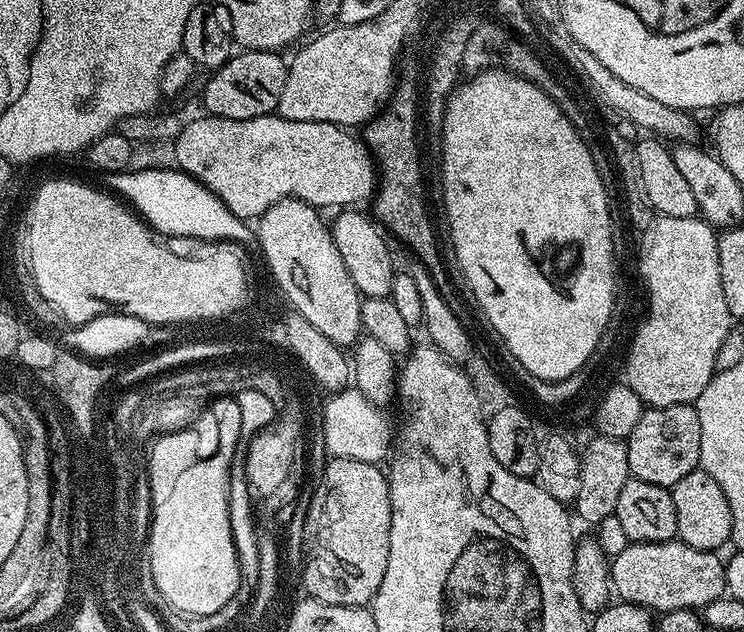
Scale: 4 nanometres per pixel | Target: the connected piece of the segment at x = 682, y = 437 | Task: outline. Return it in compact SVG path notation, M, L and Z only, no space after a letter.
M692 404L645 407L626 443L629 473L642 482L671 490L686 474L700 467L702 426L698 423L698 410Z

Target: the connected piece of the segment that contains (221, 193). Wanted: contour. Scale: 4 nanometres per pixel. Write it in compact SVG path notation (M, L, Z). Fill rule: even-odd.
M200 114L197 120L192 120L181 127L174 139L176 145L176 161L175 167L179 171L184 172L188 176L192 176L200 184L210 189L210 191L225 204L240 220L245 222L259 221L260 216L270 210L270 206L274 206L274 202L279 200L301 200L312 205L317 210L325 210L324 208L332 208L331 210L344 210L349 206L360 206L365 202L373 199L376 185L378 183L378 173L376 171L376 162L372 159L368 149L364 147L364 141L359 135L353 134L349 129L342 128L338 124L330 122L314 122L313 120L287 120L278 114L271 116L259 116L258 118L246 118L245 120L235 120L234 118L222 118L221 116L209 116Z

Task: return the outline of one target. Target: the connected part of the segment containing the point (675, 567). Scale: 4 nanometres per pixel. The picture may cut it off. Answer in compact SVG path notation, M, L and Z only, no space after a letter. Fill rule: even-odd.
M667 540L666 542L631 542L623 545L625 548L610 560L610 588L616 592L621 601L626 604L637 604L647 608L656 614L663 614L670 610L682 610L690 608L702 610L714 598L725 595L726 574L724 573L725 561L719 560L716 552L706 550L694 550L694 546L686 546L679 540Z

